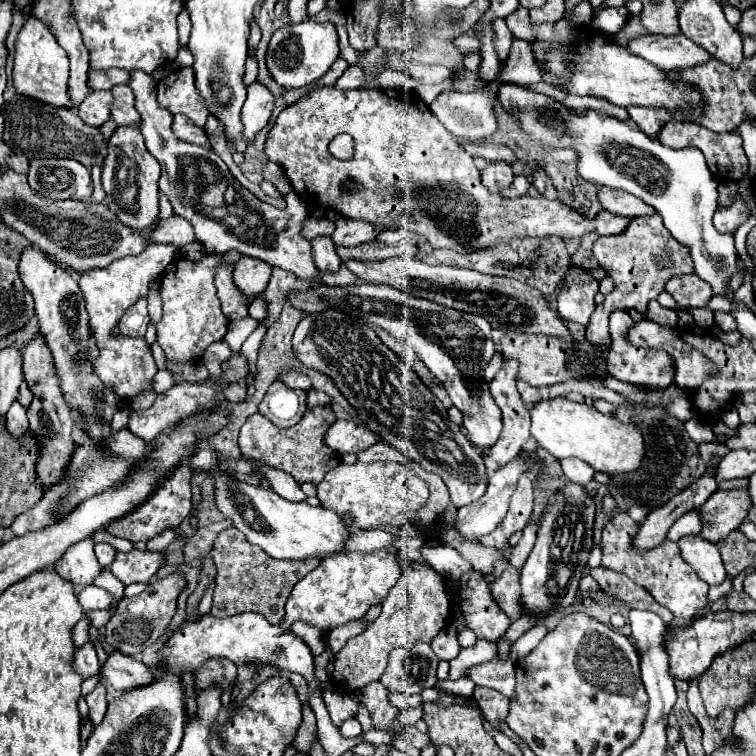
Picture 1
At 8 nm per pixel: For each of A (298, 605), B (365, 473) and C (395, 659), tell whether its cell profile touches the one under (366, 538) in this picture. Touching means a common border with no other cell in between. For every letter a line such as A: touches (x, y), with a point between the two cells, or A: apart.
A: touches (368, 551)
B: touches (365, 528)
C: apart

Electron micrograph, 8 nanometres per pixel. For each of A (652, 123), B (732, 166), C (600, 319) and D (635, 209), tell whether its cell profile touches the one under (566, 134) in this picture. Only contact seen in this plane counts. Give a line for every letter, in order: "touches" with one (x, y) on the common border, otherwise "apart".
A: touches (641, 130)
B: touches (697, 149)
C: touches (677, 241)
D: touches (632, 194)

